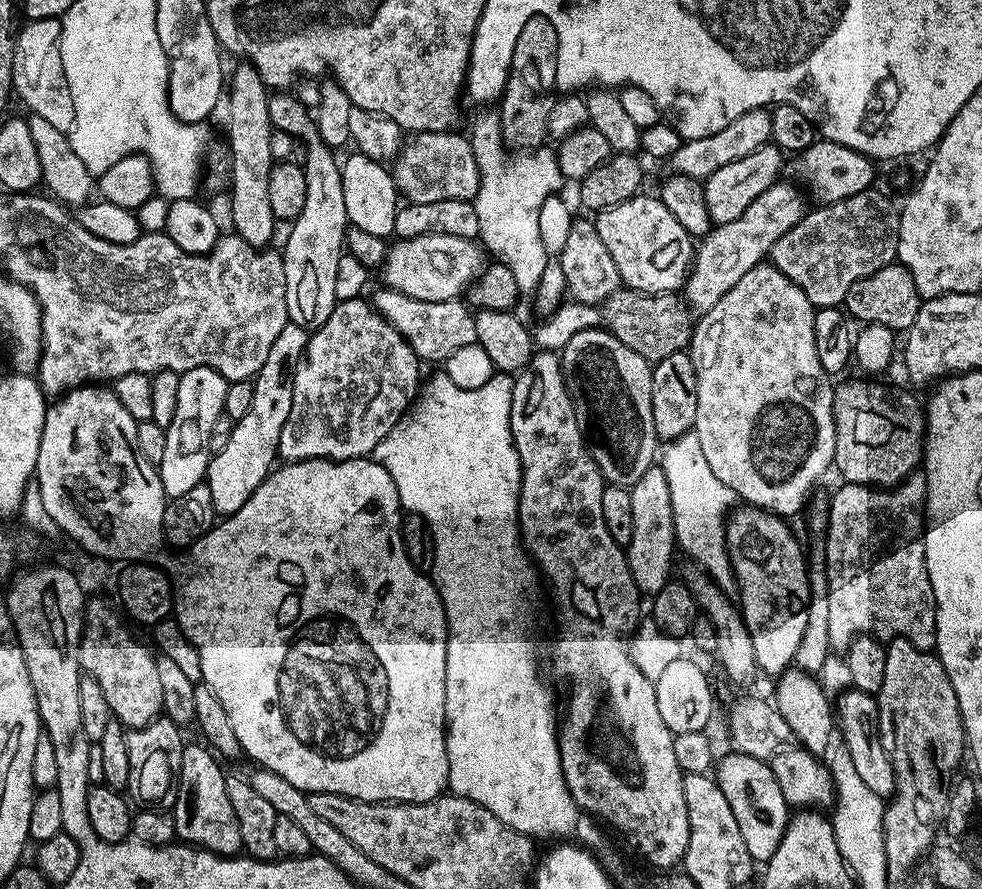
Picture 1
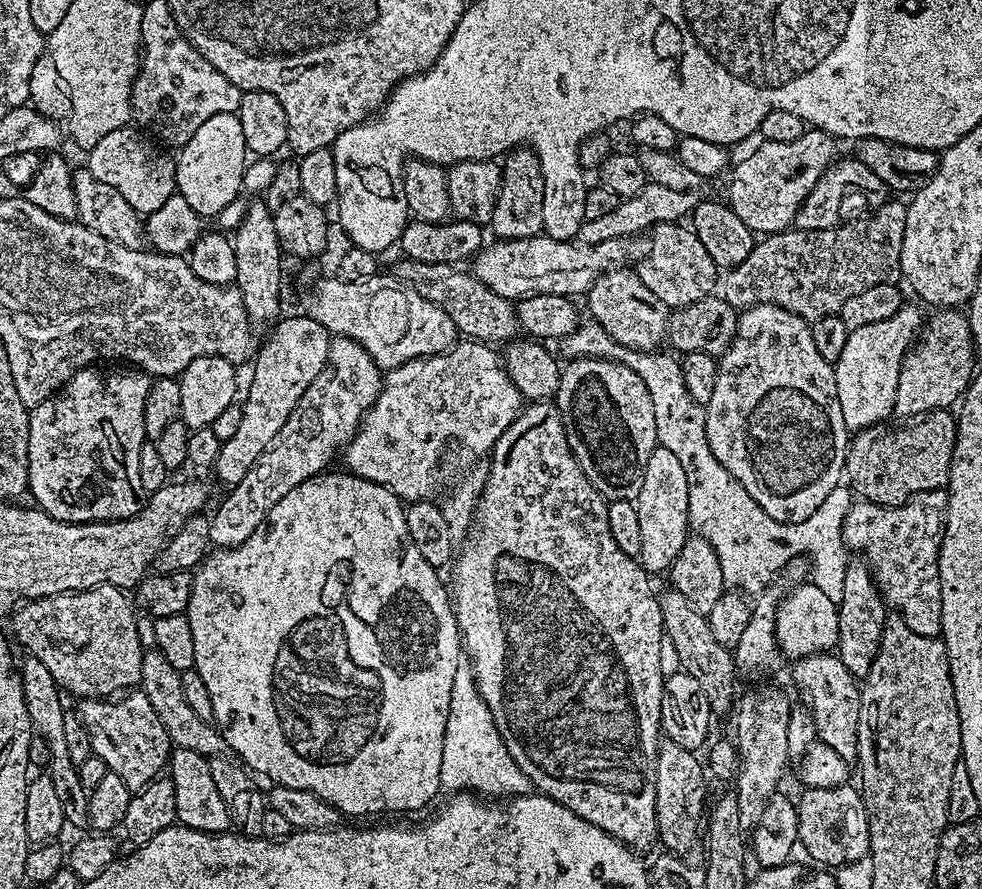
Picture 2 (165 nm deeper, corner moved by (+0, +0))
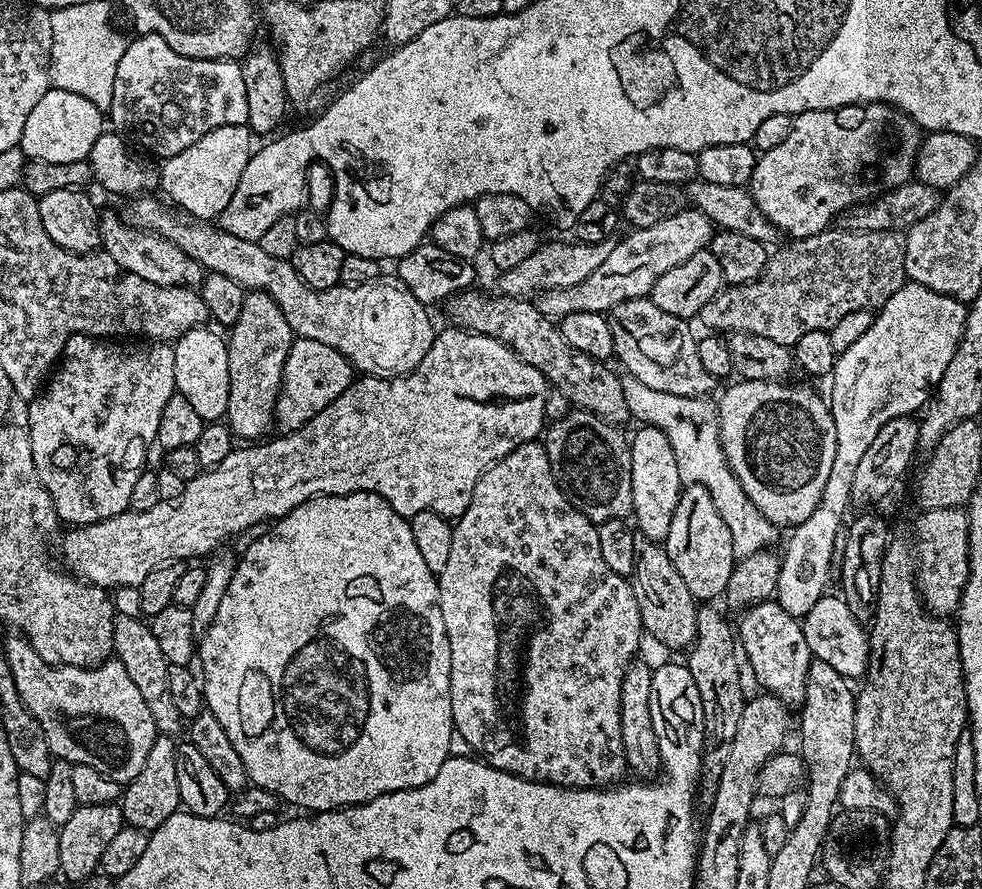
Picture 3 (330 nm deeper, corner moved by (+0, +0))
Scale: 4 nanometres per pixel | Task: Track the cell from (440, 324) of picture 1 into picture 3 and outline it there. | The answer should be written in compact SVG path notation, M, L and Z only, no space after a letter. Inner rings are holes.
M144 194L133 199L129 203L133 204L128 208L127 223L166 238L208 272L226 274L226 278L232 278L245 290L267 292L278 310L286 314L290 330L299 339L322 342L338 350L352 361L357 373L365 376L404 376L426 358L434 335L429 309L418 302L398 278L371 280L357 288L337 286L330 290L314 290L304 284L291 260L270 258L259 242L234 238L232 232L212 229L211 223L183 224L171 207L163 208L154 196Z

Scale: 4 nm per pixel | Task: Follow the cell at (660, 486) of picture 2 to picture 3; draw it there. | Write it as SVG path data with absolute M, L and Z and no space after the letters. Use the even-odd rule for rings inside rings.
M647 426L637 427L636 433L631 433L630 447L632 449L632 510L636 516L635 527L639 535L647 540L662 542L666 534L670 534L670 522L674 519L674 510L678 506L678 498L682 491L678 466L674 462L674 450L670 450L670 442L666 434L657 428Z

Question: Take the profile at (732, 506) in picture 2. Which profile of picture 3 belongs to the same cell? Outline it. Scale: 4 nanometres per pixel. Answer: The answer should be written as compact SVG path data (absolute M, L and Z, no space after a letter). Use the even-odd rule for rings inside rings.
M624 374L620 376L622 394L626 394L628 415L634 421L649 428L662 430L674 450L674 462L678 466L681 485L701 484L714 498L714 507L722 514L722 522L730 530L737 557L749 556L755 552L771 549L776 540L777 525L772 524L760 513L758 506L746 498L742 482L728 465L726 454L720 441L720 413L711 399L695 396L682 398L682 394L665 394L662 390L653 390L638 382L638 378Z

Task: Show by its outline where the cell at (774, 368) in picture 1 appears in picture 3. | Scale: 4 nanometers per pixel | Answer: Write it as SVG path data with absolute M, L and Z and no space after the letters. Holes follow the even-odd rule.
M746 380L735 381L718 399L720 413L720 441L734 470L746 498L758 506L758 510L768 521L777 526L795 526L806 522L822 498L826 478L830 478L830 465L834 462L834 418L829 401L824 400L812 388L799 388L793 382L783 380Z

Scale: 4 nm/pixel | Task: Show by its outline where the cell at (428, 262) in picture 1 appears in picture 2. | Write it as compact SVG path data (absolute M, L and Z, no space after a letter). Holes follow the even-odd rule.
M550 234L517 240L496 240L476 253L474 275L486 286L490 286L494 294L504 296L513 302L525 296L538 294L583 297L603 272L625 267L629 263L627 260L632 256L632 248L628 244L631 243L627 239L618 238L610 238L597 244L581 244L555 240Z

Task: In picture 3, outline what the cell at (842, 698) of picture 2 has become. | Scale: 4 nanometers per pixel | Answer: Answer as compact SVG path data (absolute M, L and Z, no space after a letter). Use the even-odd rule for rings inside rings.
M775 600L751 606L739 618L740 628L738 624L736 630L738 642L747 665L749 662L757 682L763 687L761 689L776 696L789 707L803 705L806 678L813 657L808 642L810 638L801 621L788 614Z

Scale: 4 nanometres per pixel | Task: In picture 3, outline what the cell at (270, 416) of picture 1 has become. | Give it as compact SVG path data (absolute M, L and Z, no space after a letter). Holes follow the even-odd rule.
M293 339L290 354L286 358L286 366L282 374L282 386L276 403L274 428L277 433L297 432L310 418L314 418L326 406L349 388L354 379L352 361L338 350L313 340Z

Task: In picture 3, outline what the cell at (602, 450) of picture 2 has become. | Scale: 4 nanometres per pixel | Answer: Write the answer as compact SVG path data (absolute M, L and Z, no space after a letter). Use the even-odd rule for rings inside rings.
M569 410L566 418L551 421L542 436L546 454L550 458L550 470L558 482L561 492L568 497L579 512L586 514L592 523L599 526L608 520L624 520L632 510L632 449L627 435L620 433L615 424L598 418L593 412Z

